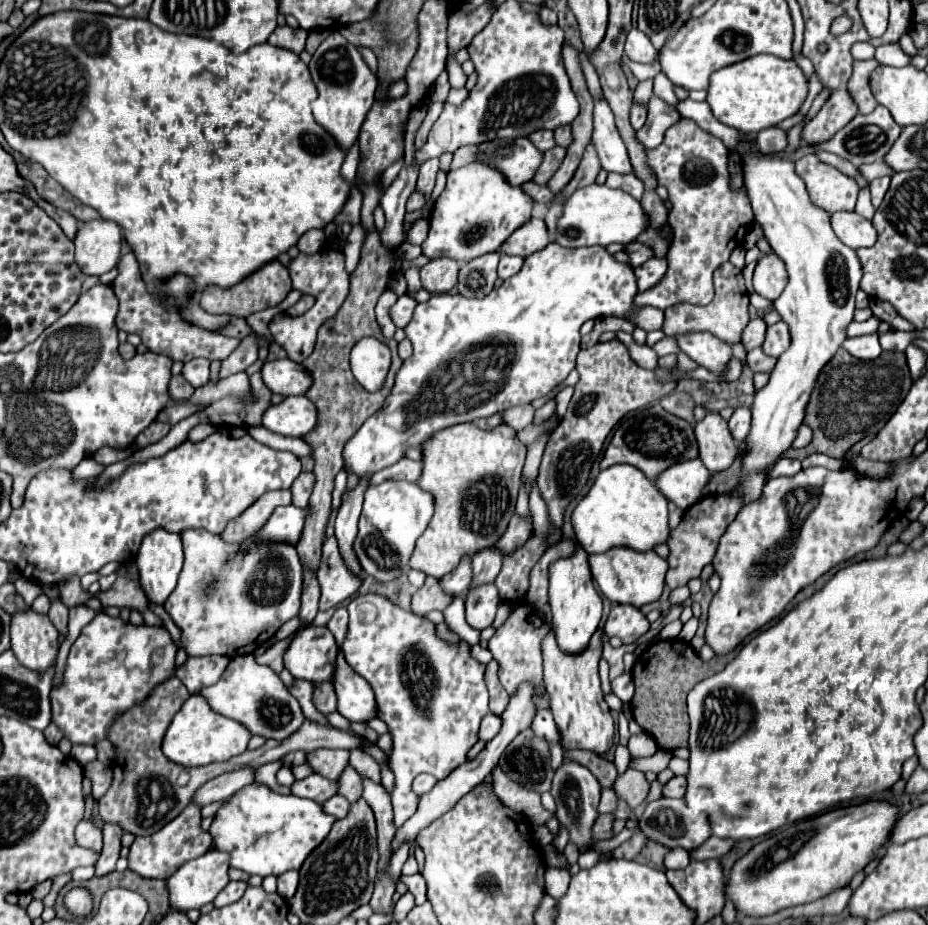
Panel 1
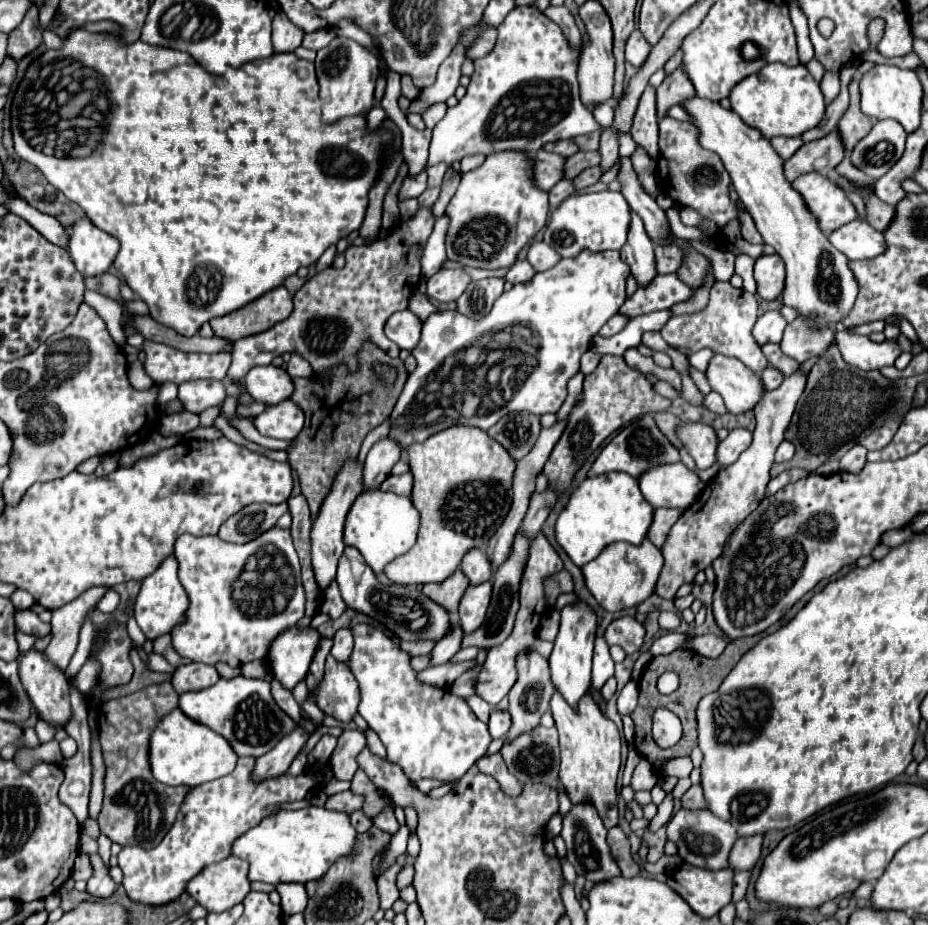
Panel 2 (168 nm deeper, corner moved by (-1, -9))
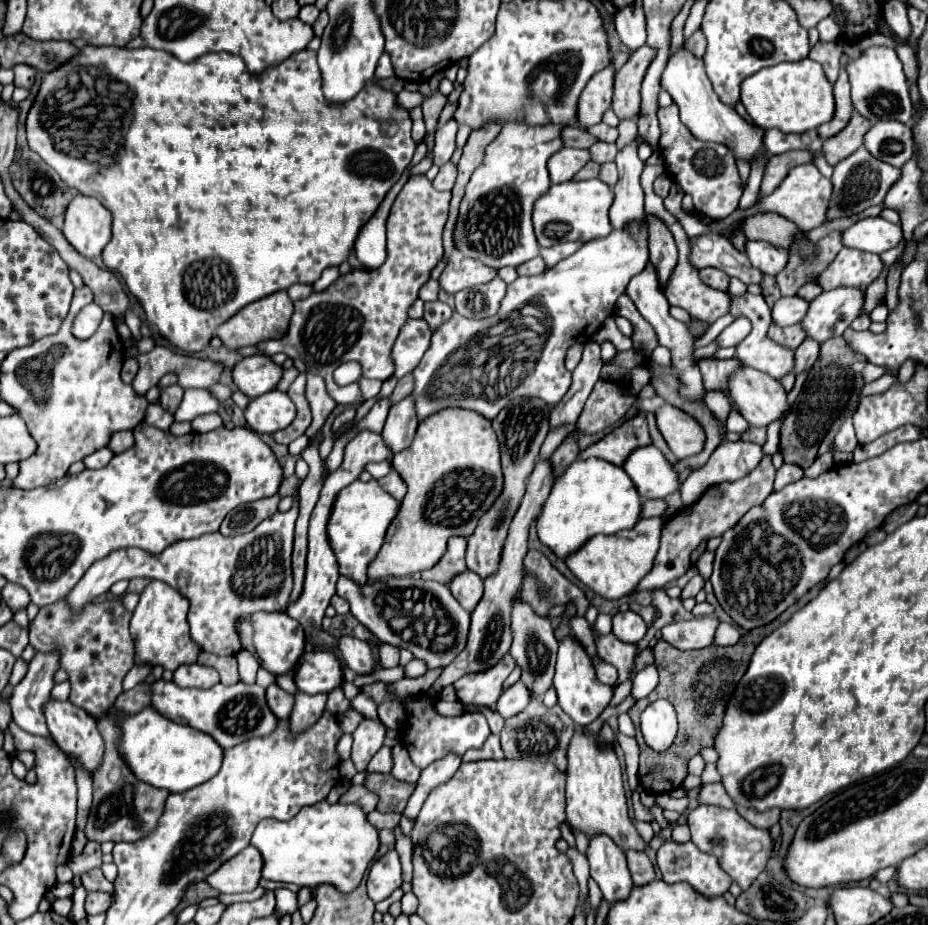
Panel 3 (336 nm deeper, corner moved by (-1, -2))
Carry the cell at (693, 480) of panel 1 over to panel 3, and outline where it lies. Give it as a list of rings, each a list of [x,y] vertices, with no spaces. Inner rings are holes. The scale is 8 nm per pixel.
[[[655,446],[635,450],[627,458],[627,464],[623,464],[623,470],[627,470],[643,500],[667,498],[681,486],[679,472]]]

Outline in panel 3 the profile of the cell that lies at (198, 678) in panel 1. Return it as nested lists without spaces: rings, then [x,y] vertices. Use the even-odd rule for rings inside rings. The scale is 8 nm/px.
[[[183,664],[173,672],[173,682],[181,688],[211,688],[219,682],[219,674],[211,666]]]

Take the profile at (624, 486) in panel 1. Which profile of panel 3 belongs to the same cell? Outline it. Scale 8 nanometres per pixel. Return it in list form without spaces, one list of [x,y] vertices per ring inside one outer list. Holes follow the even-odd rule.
[[[575,460],[567,472],[555,480],[545,508],[537,518],[537,534],[559,558],[567,558],[593,536],[631,530],[639,518],[639,492],[621,466],[605,460]]]

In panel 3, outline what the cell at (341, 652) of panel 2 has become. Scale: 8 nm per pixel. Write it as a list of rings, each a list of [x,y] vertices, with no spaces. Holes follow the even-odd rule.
[[[341,636],[339,644],[337,644],[345,664],[353,670],[353,672],[371,672],[371,650],[367,648],[367,644],[355,636]]]

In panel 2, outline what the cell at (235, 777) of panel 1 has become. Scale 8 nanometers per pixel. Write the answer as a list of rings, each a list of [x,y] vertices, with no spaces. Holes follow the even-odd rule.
[[[297,725],[295,731],[291,731],[291,735],[283,739],[283,743],[277,743],[275,749],[271,749],[267,755],[257,759],[253,777],[263,781],[285,773],[293,763],[293,759],[299,755],[299,751],[305,747],[307,739],[309,739],[309,733],[301,725]]]

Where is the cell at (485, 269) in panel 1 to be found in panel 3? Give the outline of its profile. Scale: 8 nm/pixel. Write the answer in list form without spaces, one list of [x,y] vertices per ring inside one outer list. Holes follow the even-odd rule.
[[[493,278],[487,284],[461,290],[455,294],[455,308],[465,318],[493,316],[505,296],[505,288],[507,284],[501,278]]]

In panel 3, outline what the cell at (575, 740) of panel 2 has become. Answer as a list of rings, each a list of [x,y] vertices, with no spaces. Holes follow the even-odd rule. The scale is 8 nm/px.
[[[575,730],[567,748],[567,822],[587,836],[607,834],[619,848],[643,850],[645,842],[637,834],[627,816],[627,798],[621,780],[621,766],[615,748],[609,742],[599,742],[599,732]]]

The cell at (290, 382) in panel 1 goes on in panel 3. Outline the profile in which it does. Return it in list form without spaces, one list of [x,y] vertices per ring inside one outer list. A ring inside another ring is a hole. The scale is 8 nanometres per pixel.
[[[249,356],[237,362],[233,370],[233,380],[237,388],[249,398],[257,398],[265,392],[277,388],[283,376],[283,368],[275,364],[269,356]]]

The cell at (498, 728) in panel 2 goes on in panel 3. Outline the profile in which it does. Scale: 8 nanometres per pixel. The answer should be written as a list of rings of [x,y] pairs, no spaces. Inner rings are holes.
[[[515,682],[509,690],[501,694],[497,700],[497,714],[501,714],[505,720],[511,716],[517,716],[523,712],[523,708],[529,704],[529,692],[523,682]]]

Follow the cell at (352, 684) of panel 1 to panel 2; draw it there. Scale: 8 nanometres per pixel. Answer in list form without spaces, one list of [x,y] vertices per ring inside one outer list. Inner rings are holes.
[[[331,655],[327,657],[323,683],[319,683],[319,691],[315,691],[315,703],[325,715],[343,723],[353,721],[359,705],[359,683],[349,665],[335,661]]]

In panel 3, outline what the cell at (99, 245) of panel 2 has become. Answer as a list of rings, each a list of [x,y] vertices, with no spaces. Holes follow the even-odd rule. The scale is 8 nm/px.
[[[77,194],[65,212],[63,234],[79,254],[97,258],[111,238],[111,212],[97,198]]]

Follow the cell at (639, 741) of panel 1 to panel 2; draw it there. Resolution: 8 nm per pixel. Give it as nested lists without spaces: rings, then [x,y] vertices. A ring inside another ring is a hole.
[[[677,757],[677,759],[667,761],[667,763],[663,765],[661,773],[663,773],[663,775],[669,775],[669,777],[681,779],[681,777],[689,777],[691,769],[693,769],[693,763],[691,763],[689,757]]]

